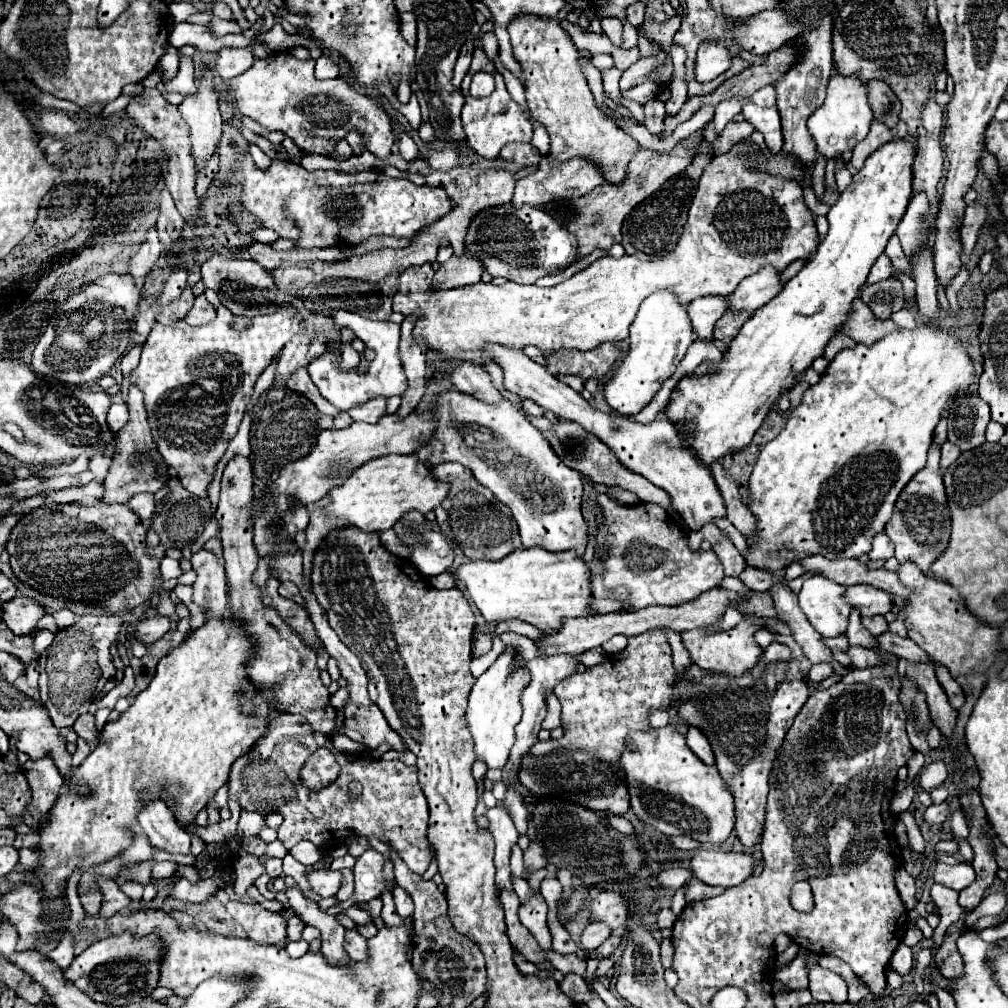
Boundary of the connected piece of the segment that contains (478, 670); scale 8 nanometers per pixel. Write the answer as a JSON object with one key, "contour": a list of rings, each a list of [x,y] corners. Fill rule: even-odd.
{"contour":[[[496,636],[496,638],[494,638],[494,646],[492,646],[492,650],[490,650],[486,656],[472,658],[472,674],[474,674],[476,678],[478,678],[480,674],[484,674],[484,670],[490,668],[490,664],[500,656],[502,650],[506,650],[506,646],[504,646],[504,642]]]}

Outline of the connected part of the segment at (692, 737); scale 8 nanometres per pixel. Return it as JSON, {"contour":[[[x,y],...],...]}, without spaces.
{"contour":[[[690,728],[688,734],[686,734],[686,742],[690,746],[690,750],[704,762],[704,764],[714,764],[714,754],[712,754],[712,748],[706,740],[706,736],[702,736],[700,730],[696,728]]]}

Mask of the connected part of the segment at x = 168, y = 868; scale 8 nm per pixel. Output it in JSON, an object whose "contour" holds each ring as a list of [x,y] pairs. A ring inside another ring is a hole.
{"contour":[[[156,862],[152,868],[152,878],[168,878],[176,872],[176,862]]]}

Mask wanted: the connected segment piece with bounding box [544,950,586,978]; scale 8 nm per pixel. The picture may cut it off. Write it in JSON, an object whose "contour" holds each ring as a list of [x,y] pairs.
{"contour":[[[544,950],[546,956],[550,956],[550,964],[562,972],[562,974],[568,974],[568,972],[576,972],[576,974],[582,974],[582,978],[586,978],[586,962],[584,960],[578,960],[576,954],[558,954],[554,950]]]}

